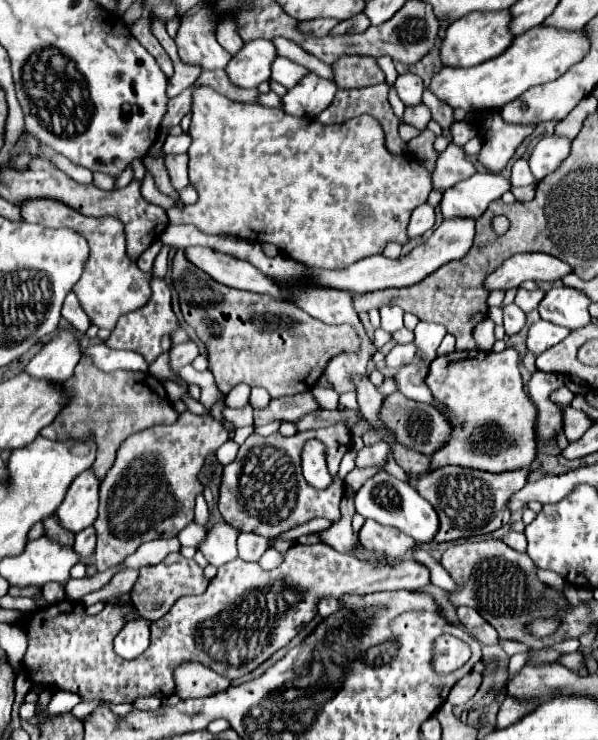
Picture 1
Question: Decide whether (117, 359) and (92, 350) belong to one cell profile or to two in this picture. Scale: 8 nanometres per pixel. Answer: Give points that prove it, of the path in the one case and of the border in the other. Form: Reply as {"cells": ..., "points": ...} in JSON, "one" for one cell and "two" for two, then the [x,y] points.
{"cells":"one","points":[[98,359]]}

